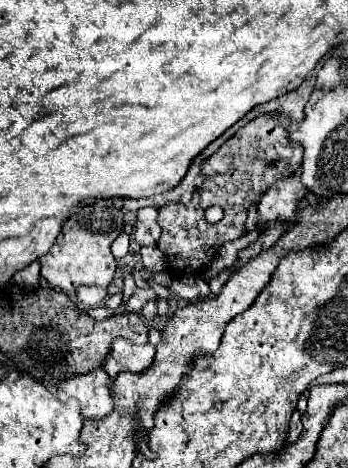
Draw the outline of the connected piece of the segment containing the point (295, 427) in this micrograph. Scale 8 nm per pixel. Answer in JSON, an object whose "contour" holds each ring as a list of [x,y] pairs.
{"contour":[[[293,411],[291,421],[289,421],[289,429],[287,429],[287,439],[289,439],[289,443],[295,441],[295,439],[299,437],[299,433],[301,433],[301,415],[299,415],[299,411]]]}

